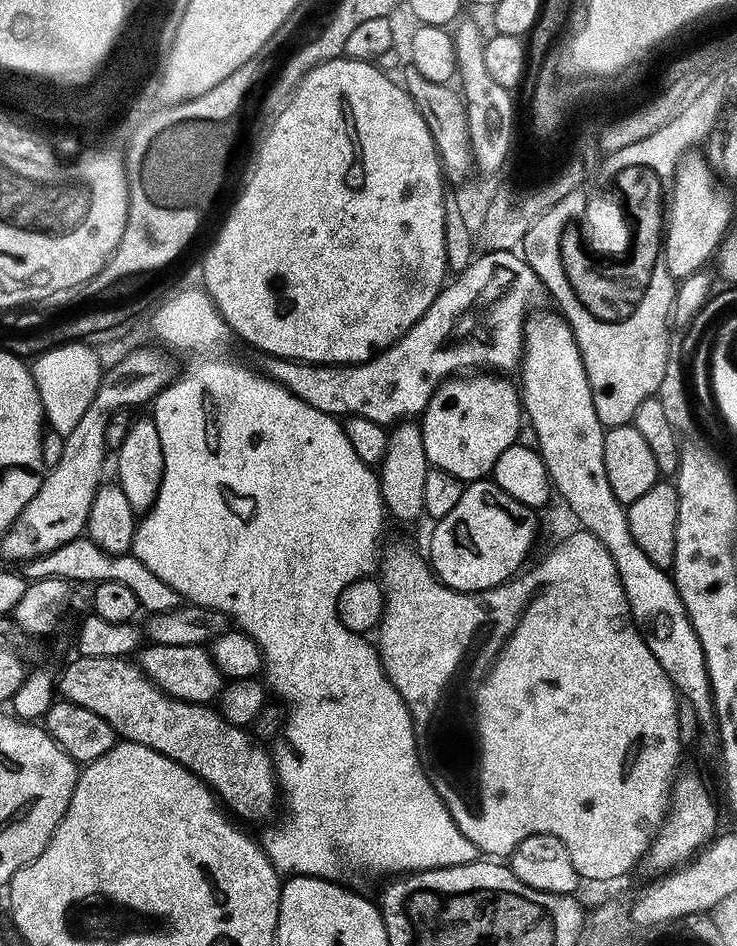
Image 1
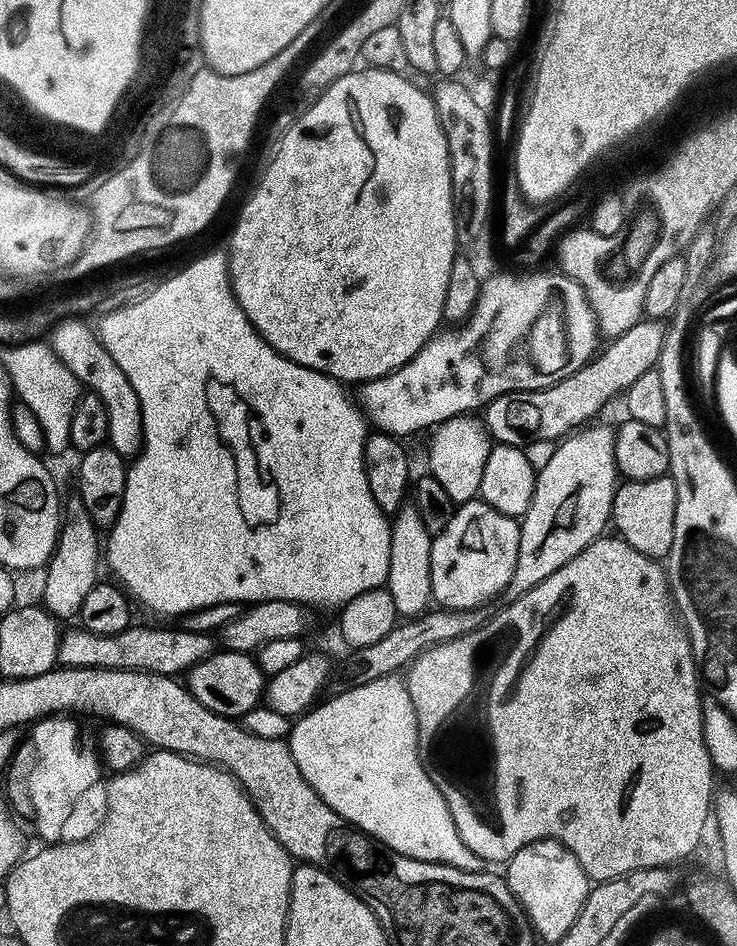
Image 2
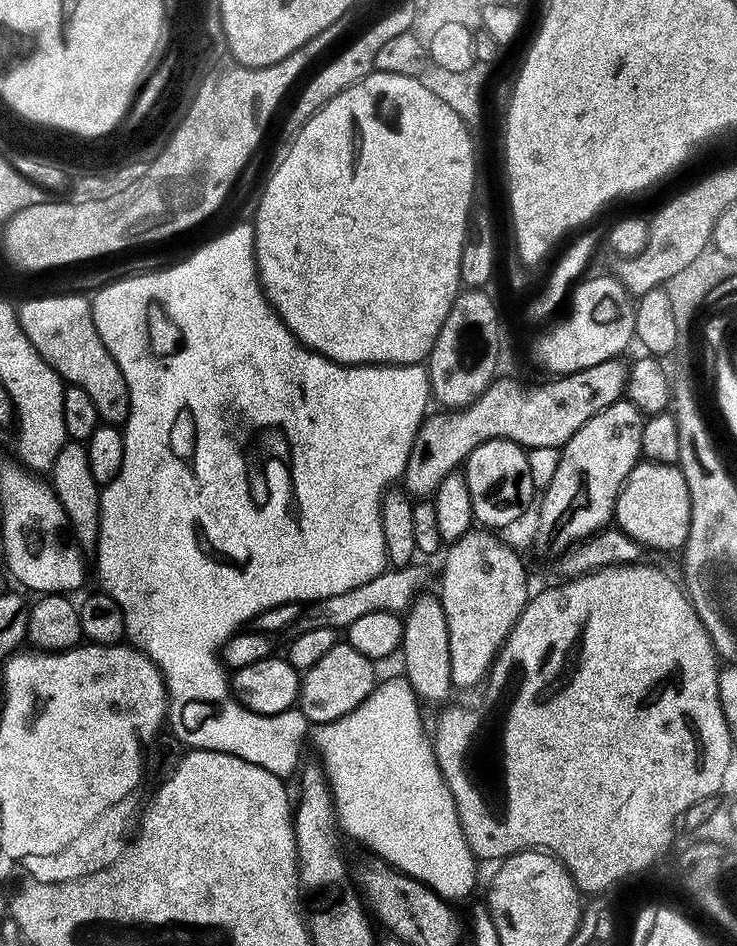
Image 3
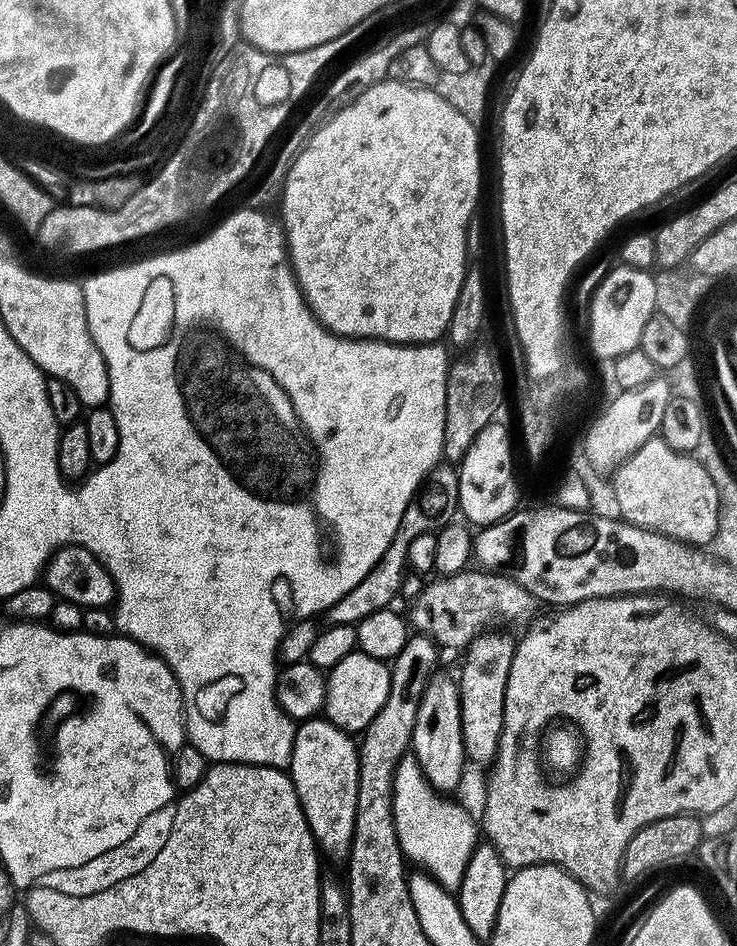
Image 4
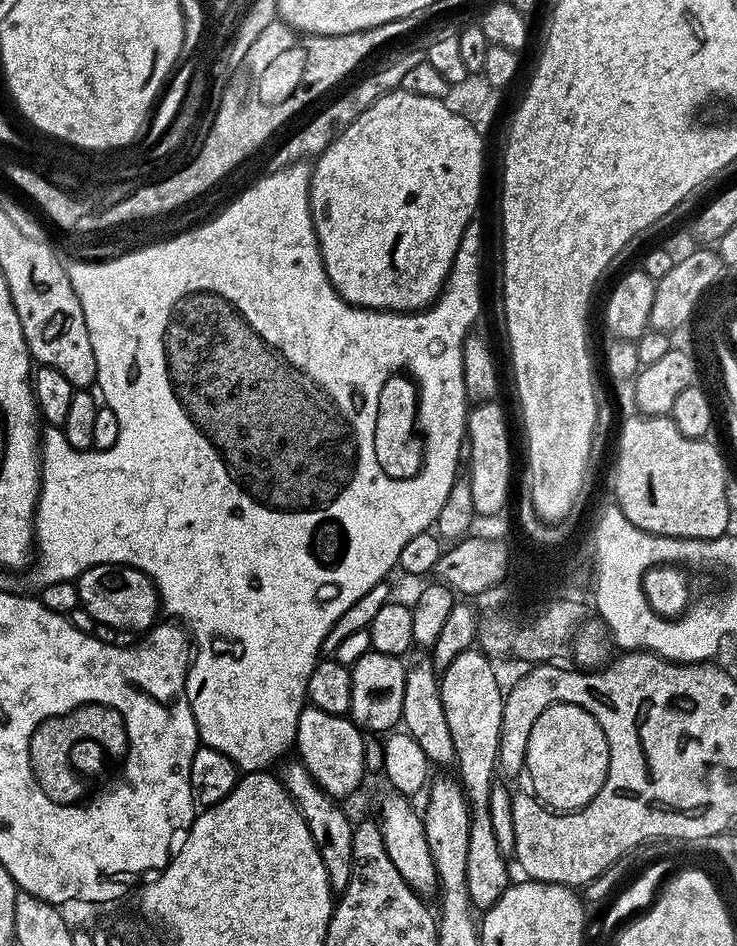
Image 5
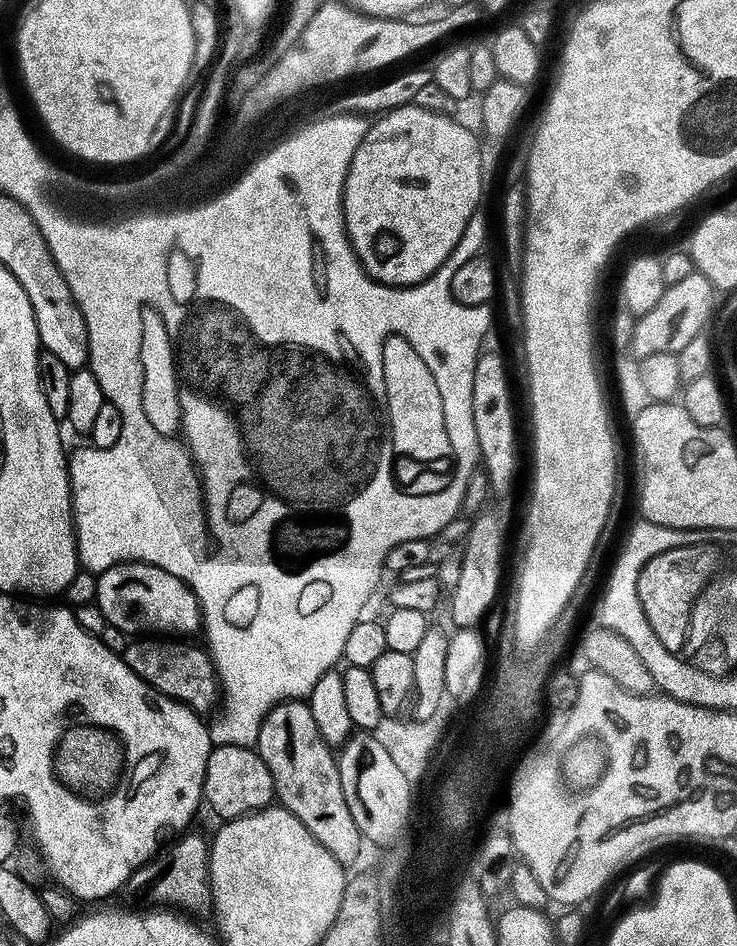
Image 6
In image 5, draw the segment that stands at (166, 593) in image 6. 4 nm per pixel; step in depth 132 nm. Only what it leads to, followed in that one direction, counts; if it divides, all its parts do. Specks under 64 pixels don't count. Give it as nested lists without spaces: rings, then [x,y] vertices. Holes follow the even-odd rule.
[[[94,564],[81,571],[75,581],[80,604],[88,609],[97,625],[108,628],[148,628],[157,619],[158,593],[146,573],[127,566]]]

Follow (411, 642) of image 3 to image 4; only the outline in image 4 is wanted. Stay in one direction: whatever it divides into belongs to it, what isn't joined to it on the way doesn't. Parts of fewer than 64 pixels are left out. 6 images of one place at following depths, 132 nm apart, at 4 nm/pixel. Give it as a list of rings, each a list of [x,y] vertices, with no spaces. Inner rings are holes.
[[[441,670],[433,671],[428,677],[425,692],[422,694],[418,704],[418,718],[414,718],[414,730],[412,731],[412,742],[410,745],[411,755],[416,757],[418,766],[428,783],[440,794],[452,794],[460,784],[466,767],[466,757],[463,744],[462,714],[460,713],[460,685],[455,675],[447,676]]]

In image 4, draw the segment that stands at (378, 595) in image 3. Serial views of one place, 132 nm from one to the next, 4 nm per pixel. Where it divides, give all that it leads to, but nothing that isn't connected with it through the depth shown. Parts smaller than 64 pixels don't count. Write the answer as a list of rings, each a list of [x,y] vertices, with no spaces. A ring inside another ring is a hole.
[[[465,570],[455,572],[452,576],[435,578],[423,585],[420,593],[411,601],[412,616],[410,624],[417,633],[428,636],[441,649],[460,648],[467,649],[468,645],[481,635],[485,630],[493,629],[495,626],[508,626],[504,624],[524,624],[528,626],[537,619],[538,601],[529,594],[526,589],[508,576],[497,575],[495,572],[485,570]]]

